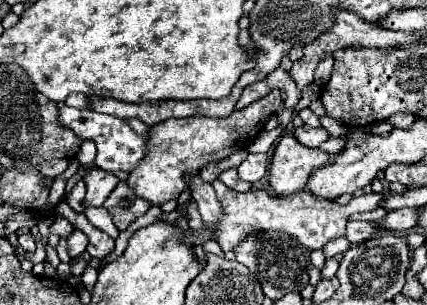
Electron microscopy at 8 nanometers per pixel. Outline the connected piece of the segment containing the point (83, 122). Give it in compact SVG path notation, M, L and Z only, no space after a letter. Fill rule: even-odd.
M63 105L59 109L59 125L65 129L71 129L81 141L93 141L97 145L97 157L95 163L105 171L133 171L141 159L147 155L147 139L137 135L127 121L117 119L113 115L103 115L91 109L75 109Z

